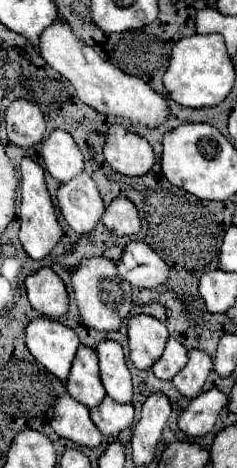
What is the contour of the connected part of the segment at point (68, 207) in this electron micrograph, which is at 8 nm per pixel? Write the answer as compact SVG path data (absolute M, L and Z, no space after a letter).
M85 172L59 186L57 206L65 222L77 234L91 232L105 212L105 204L99 196L99 190Z

